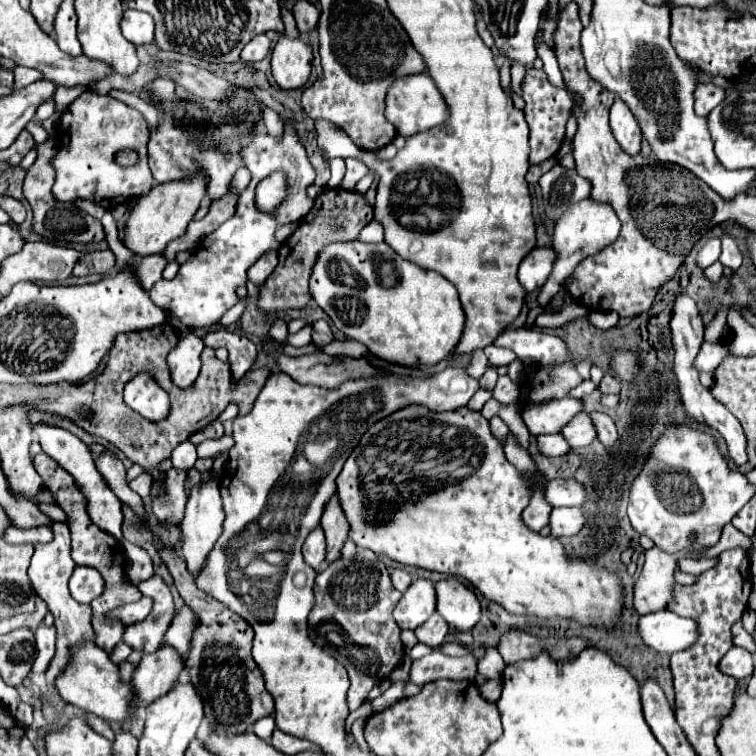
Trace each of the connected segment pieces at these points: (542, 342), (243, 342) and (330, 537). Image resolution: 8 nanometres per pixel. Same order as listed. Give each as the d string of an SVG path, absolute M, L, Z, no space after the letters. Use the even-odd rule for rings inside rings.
M507 328L495 338L493 344L499 348L513 350L519 362L533 360L541 364L551 364L567 356L567 342L553 332L541 332L541 330L527 330L527 328L509 330Z
M229 330L209 332L203 338L203 342L209 348L225 346L229 350L229 366L231 366L231 374L235 376L233 380L239 380L247 370L251 370L258 356L257 347L251 340Z
M333 496L333 500L329 500L329 504L323 512L323 518L321 518L321 528L325 530L325 536L327 536L325 562L331 564L341 556L341 548L349 534L349 524L347 524L347 518L343 516L343 510L339 508L337 496Z

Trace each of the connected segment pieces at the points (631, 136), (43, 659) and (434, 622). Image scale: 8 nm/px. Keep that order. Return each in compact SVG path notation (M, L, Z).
M619 98L611 106L611 130L627 154L631 154L631 156L639 154L639 150L641 150L641 128L637 124L633 112L629 110L629 106L623 104L623 100L619 100Z
M41 624L35 630L35 638L37 638L37 660L33 664L33 670L45 672L51 658L55 656L55 626Z
M435 612L431 616L431 620L427 620L425 624L421 624L417 630L415 630L415 636L419 642L431 646L431 648L439 648L443 642L445 642L445 636L449 632L449 626L447 622Z

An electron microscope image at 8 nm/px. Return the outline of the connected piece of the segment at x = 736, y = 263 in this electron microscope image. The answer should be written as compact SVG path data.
M725 236L721 242L723 242L723 252L721 252L721 258L719 258L721 264L727 266L727 268L737 270L737 268L741 266L741 260L743 260L739 246L737 246L735 240L729 238L729 236Z

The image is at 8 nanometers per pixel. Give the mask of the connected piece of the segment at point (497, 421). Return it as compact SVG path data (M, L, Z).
M491 418L489 422L492 434L495 437L499 438L503 446L505 446L506 438L509 433L508 426L505 426L505 424L503 424L503 420L501 420L501 418Z

